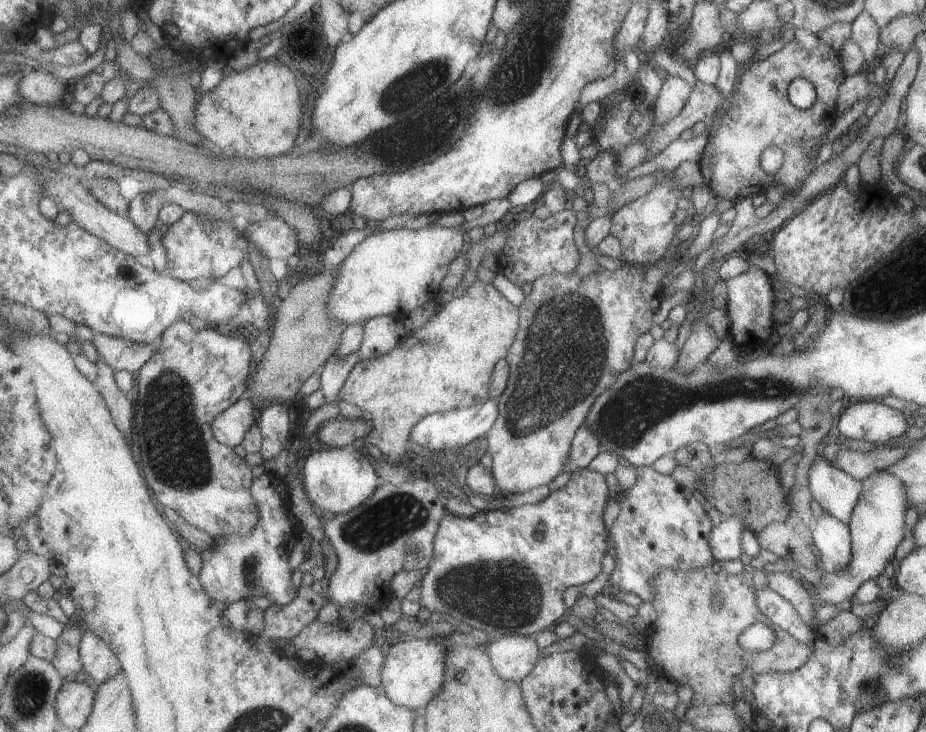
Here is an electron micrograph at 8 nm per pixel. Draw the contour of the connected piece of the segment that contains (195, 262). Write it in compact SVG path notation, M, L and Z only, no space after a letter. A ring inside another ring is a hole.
M187 211L178 222L170 226L168 234L163 238L163 244L168 254L167 273L171 274L176 279L190 282L200 277L214 277L217 280L217 278L226 276L232 268L242 266L242 262L246 260L244 250L239 248L236 243L238 242L238 238L244 237L245 234L240 236L238 226L234 221L216 221L210 216L204 221L204 217L204 215L200 215L194 211Z

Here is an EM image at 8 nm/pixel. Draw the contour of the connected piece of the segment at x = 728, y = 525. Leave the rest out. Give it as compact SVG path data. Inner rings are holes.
M743 517L723 518L718 526L711 530L708 542L713 558L724 562L740 558L742 554L742 532L749 530Z

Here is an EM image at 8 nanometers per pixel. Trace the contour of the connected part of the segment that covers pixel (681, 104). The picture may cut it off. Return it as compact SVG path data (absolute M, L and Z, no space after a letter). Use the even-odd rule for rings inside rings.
M668 75L655 100L655 124L662 126L676 118L687 105L693 85L678 75Z

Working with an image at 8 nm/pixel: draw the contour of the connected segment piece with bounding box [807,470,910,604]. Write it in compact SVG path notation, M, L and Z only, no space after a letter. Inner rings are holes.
M876 470L876 472L870 474L867 479L861 481L863 484L862 492L856 501L856 506L853 508L850 522L847 524L851 530L851 547L852 547L852 558L849 567L845 571L840 571L839 573L826 573L819 586L808 585L809 587L814 587L819 594L821 599L831 602L832 604L838 604L842 601L854 596L856 590L860 588L866 580L875 579L883 574L884 568L890 564L890 562L895 563L894 552L896 548L900 546L900 542L904 540L905 536L909 535L906 532L905 520L906 520L906 510L908 510L909 500L907 499L907 488L904 483L894 474L889 473L886 470Z

